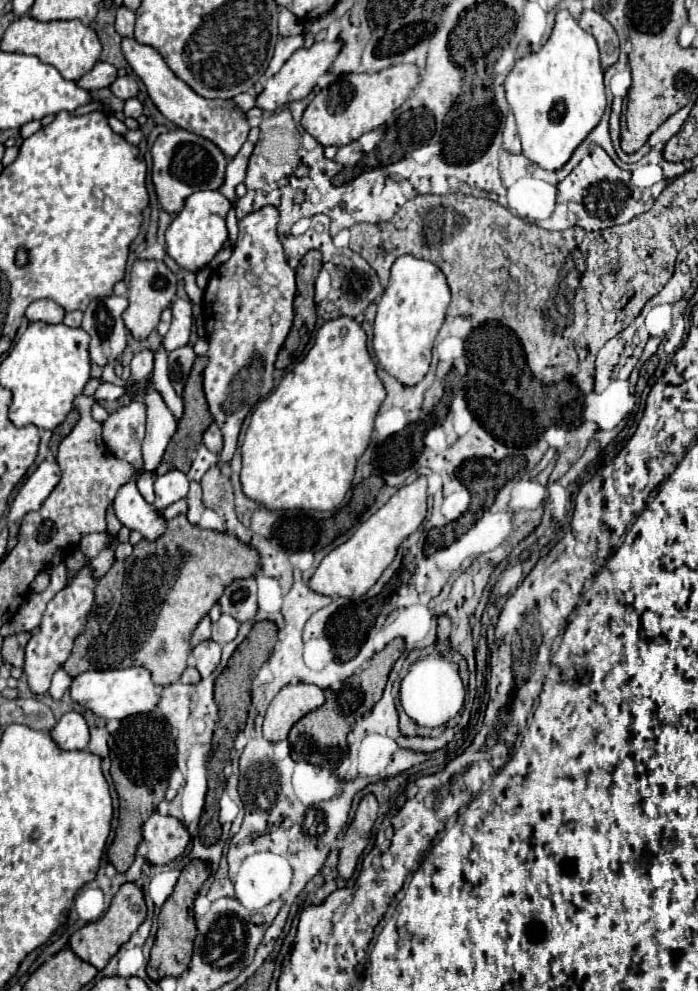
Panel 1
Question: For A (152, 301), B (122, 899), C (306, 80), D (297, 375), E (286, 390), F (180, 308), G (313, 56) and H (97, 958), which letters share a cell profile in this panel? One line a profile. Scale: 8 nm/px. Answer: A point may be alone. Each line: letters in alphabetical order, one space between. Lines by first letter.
A
B H
C G
D E
F

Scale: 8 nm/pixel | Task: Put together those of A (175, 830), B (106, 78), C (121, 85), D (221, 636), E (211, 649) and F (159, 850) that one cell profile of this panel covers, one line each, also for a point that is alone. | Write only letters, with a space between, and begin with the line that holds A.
A F
B
C
D
E

